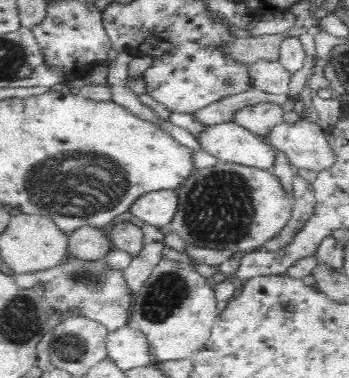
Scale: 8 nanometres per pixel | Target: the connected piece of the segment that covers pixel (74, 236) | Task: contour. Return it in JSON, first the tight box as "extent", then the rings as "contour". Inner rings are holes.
{"extent":[66,223,111,260],"contour":[[[82,223],[68,233],[66,249],[80,259],[89,260],[106,256],[111,249],[111,243],[102,233],[102,229]]]}

